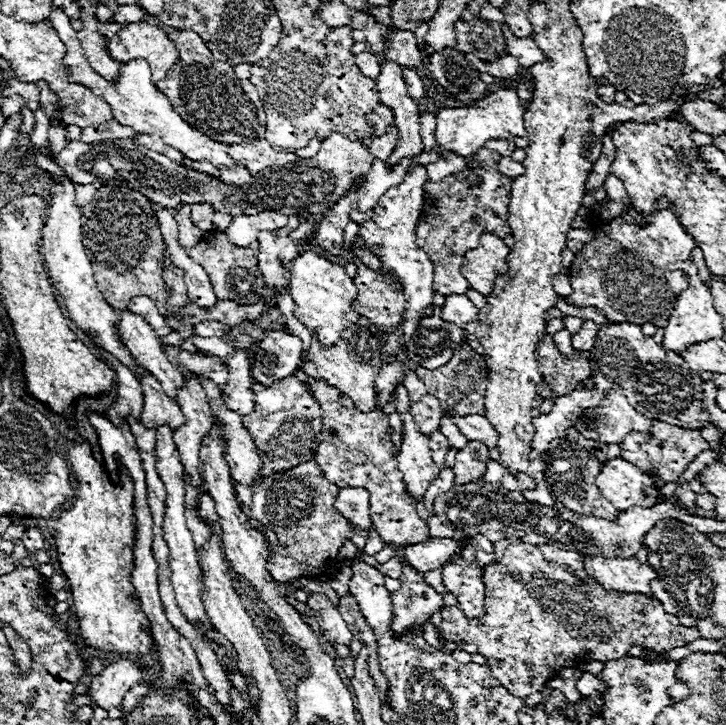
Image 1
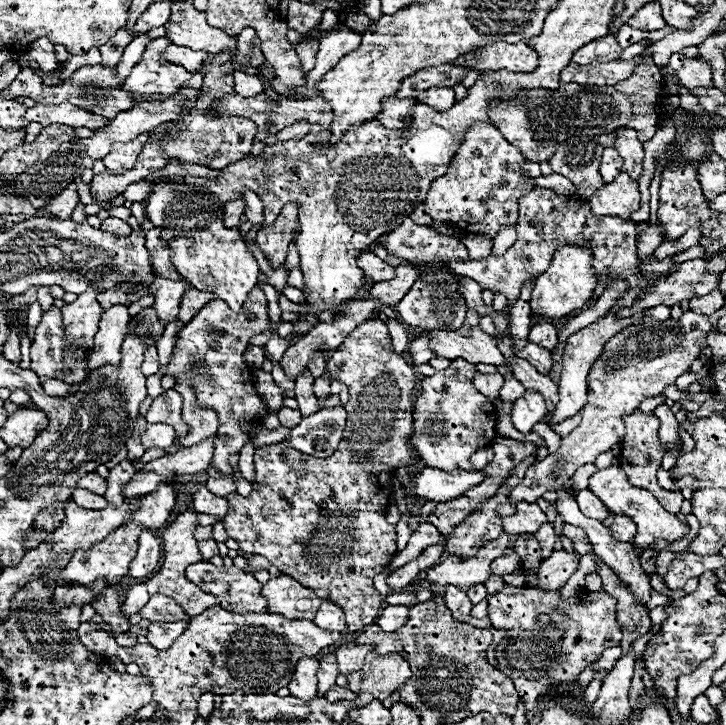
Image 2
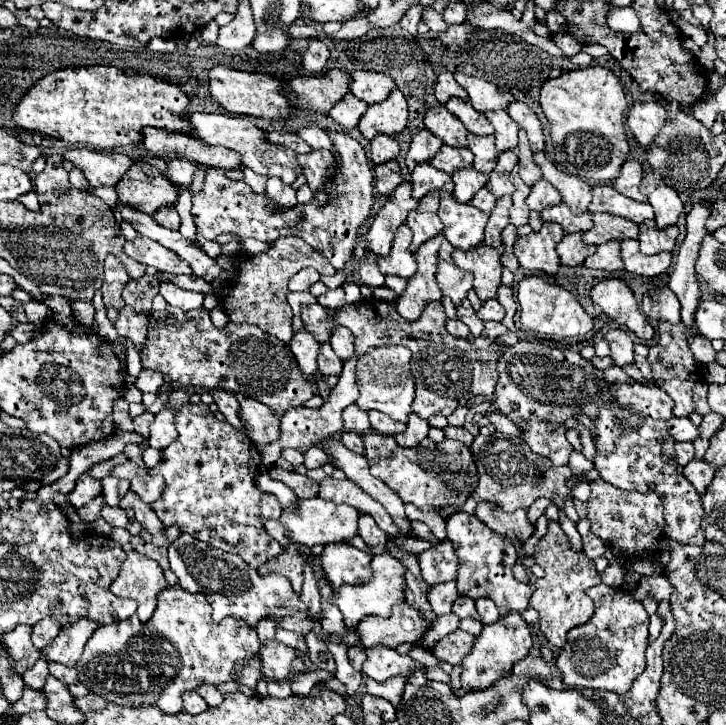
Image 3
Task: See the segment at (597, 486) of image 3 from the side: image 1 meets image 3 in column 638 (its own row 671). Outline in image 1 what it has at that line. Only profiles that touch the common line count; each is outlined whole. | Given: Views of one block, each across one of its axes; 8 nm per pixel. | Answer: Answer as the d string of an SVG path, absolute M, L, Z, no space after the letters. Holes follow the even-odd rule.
M506 528L506 534L506 540L494 544L496 564L484 566L486 616L469 620L456 606L443 607L440 612L444 638L448 642L460 640L476 644L478 652L488 660L488 666L492 668L496 680L500 680L504 688L512 692L512 696L524 698L532 692L538 692L552 676L558 676L564 668L574 668L584 660L618 660L628 652L630 646L642 646L662 654L676 646L686 646L688 642L702 638L696 628L682 626L674 614L668 614L658 598L640 596L640 592L608 592L598 582L584 582L570 568L544 560L536 546L522 544L522 532Z

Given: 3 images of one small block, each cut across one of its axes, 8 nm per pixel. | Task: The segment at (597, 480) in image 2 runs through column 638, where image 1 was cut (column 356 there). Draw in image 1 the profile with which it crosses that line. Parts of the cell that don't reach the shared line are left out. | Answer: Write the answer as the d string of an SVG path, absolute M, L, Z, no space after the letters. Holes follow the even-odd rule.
M340 488L340 494L336 496L334 508L350 520L350 540L362 550L368 540L368 530L372 526L370 520L370 494L366 488Z

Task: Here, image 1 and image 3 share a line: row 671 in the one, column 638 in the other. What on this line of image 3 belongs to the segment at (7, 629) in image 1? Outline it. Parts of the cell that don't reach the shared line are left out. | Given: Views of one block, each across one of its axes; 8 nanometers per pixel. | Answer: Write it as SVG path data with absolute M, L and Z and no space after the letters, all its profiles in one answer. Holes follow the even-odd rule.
M611 7L607 15L607 24L617 32L633 33L640 28L636 12L630 7Z

